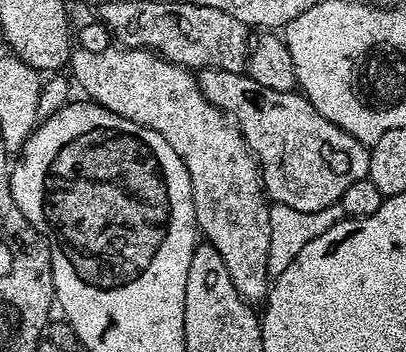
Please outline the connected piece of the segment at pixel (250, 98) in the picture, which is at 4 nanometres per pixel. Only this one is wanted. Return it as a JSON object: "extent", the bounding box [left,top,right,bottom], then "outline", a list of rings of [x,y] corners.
{"extent":[197,68,370,212],"outline":[[[203,68],[197,73],[197,78],[207,100],[211,100],[238,125],[242,137],[246,139],[246,145],[258,161],[262,187],[273,203],[292,206],[292,210],[305,212],[324,210],[324,206],[339,203],[344,190],[348,190],[352,182],[367,179],[370,148],[352,138],[352,134],[333,124],[328,118],[324,118],[324,114],[320,114],[320,110],[316,110],[301,91],[268,90],[268,86],[260,86],[260,82],[253,80],[248,74],[225,72],[222,68]]]}

